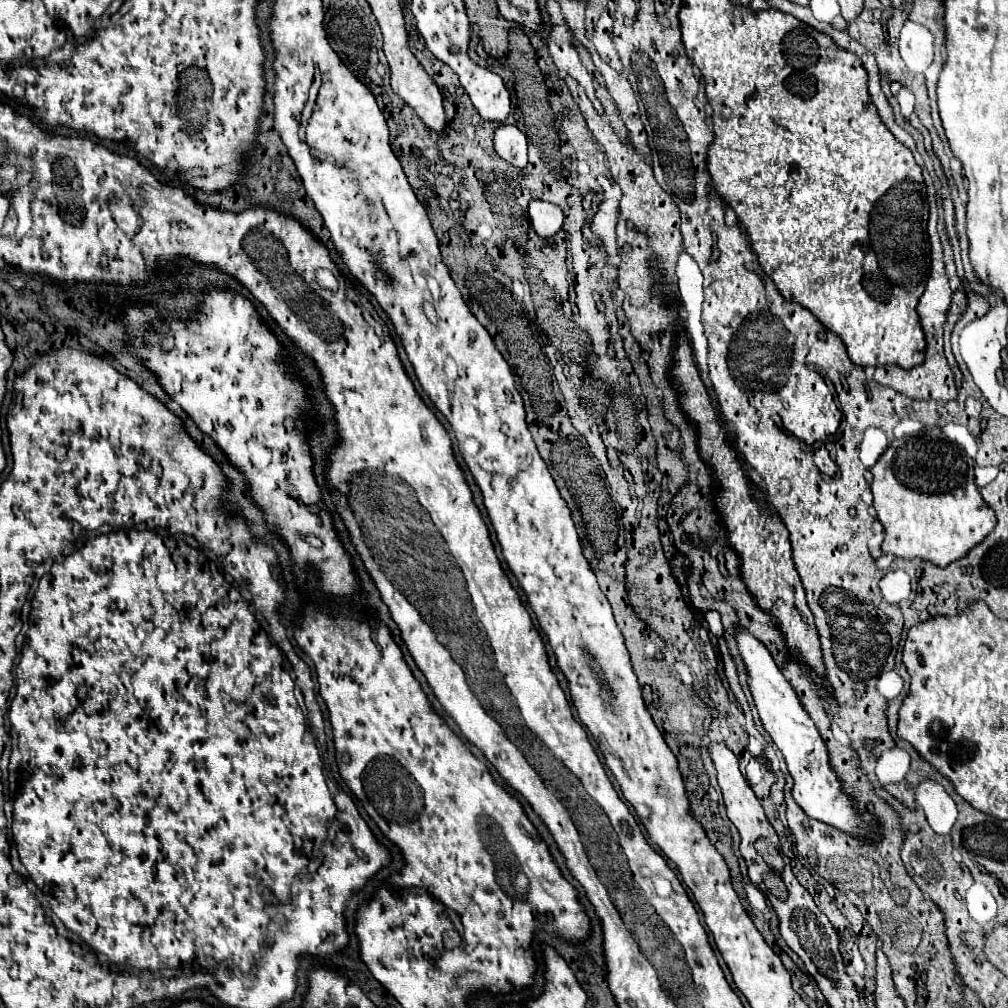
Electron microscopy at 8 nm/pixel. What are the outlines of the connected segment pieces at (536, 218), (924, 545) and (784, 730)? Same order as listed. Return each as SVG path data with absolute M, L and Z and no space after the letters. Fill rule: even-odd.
M533 200L529 204L528 214L532 228L542 238L551 238L555 230L563 226L563 212L555 204L535 203Z
M937 426L891 442L871 468L873 506L885 526L883 552L929 560L941 568L967 556L997 524L995 512L979 494L973 468L975 460L949 442Z
M747 632L737 634L737 644L741 650L743 662L747 666L747 672L749 672L749 688L751 688L755 706L759 710L763 728L769 732L775 746L781 750L783 758L787 762L789 774L795 780L793 798L797 800L797 804L807 812L809 818L825 822L825 824L853 836L859 842L877 844L883 838L879 818L869 810L859 810L855 800L843 792L843 784L839 782L839 776L829 762L827 746L825 746L817 726L811 722L797 692L793 690L793 686L783 678L779 666L771 658L769 650Z

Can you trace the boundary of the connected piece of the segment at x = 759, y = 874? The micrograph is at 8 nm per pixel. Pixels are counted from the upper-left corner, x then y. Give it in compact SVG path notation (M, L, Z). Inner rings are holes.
M711 744L709 750L711 750L711 758L713 758L713 764L715 764L715 770L717 770L717 780L719 780L721 792L723 792L723 800L725 800L725 806L727 806L727 816L729 816L729 820L735 824L735 828L741 834L741 856L745 858L745 862L749 866L749 878L751 878L751 882L755 886L763 888L763 874L769 872L769 866L763 862L763 856L757 852L757 844L755 842L765 838L771 844L777 844L779 838L777 838L773 826L767 822L767 816L765 816L755 792L751 790L751 786L743 778L735 754L725 744Z

